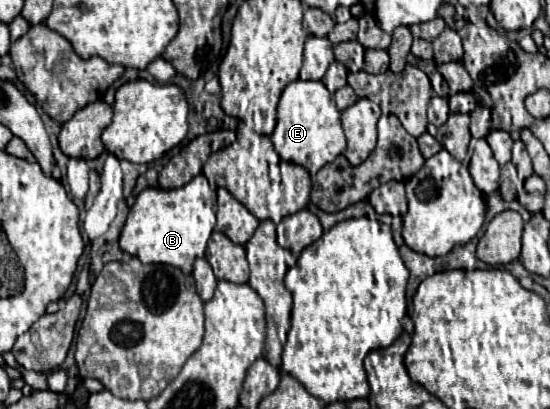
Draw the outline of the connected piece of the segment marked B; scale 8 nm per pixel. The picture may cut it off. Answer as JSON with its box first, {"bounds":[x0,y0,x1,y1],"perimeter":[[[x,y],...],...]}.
{"bounds":[120,175,216,275],"perimeter":[[[204,175],[194,177],[188,185],[178,189],[144,189],[132,205],[128,219],[120,233],[120,249],[138,257],[144,263],[176,265],[190,275],[196,257],[204,257],[206,243],[214,231],[216,215],[212,191]]]}

